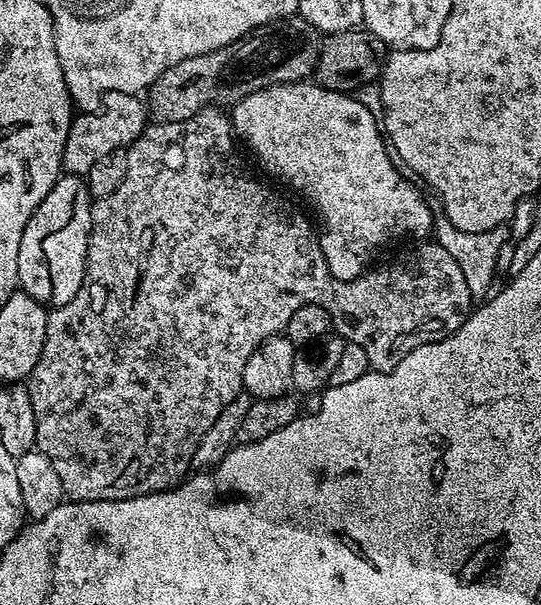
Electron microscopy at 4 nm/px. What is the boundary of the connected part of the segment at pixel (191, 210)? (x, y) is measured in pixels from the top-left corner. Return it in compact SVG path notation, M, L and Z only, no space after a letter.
M220 108L199 110L190 116L190 120L149 124L144 127L138 140L127 147L126 176L122 176L122 184L118 184L110 196L97 198L92 203L92 235L88 241L84 283L69 303L48 310L42 356L38 356L38 364L34 364L26 379L30 404L34 404L36 449L43 452L50 464L54 464L65 495L73 502L126 500L143 494L157 494L160 490L170 490L173 486L180 485L192 470L198 440L206 436L206 431L212 427L214 420L218 420L222 408L226 408L230 400L242 393L242 372L246 368L246 360L250 360L252 353L264 341L283 332L290 316L294 316L298 308L326 308L326 312L330 312L333 331L345 342L358 344L358 348L366 352L369 367L381 374L389 374L398 368L398 364L402 364L402 360L406 360L414 348L441 342L443 338L458 332L458 328L462 328L474 309L470 291L466 288L466 279L462 276L457 261L435 240L421 241L413 245L416 247L409 254L404 254L377 270L369 269L349 282L335 278L326 264L317 231L312 231L307 216L294 203L287 202L278 191L271 190L266 183L252 178L251 172L244 167L243 160L232 154L232 142L234 143L232 119Z

